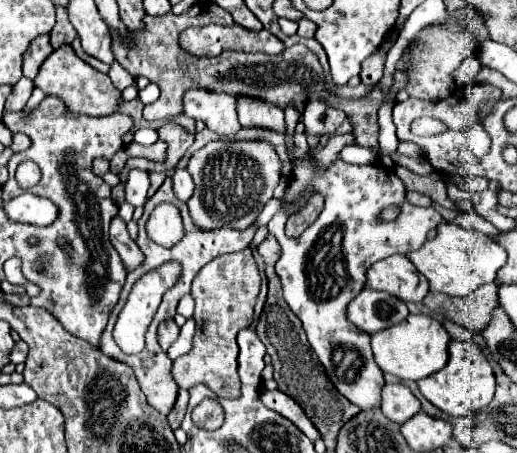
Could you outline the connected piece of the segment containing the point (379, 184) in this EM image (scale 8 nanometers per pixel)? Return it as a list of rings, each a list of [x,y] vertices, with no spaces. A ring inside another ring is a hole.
[[[288,154],[288,158],[294,166],[294,170],[290,174],[290,184],[288,184],[284,198],[280,200],[280,210],[268,222],[270,234],[282,246],[280,260],[276,262],[276,274],[280,276],[280,282],[282,282],[284,300],[290,306],[290,310],[302,320],[308,342],[314,348],[314,352],[318,354],[318,360],[326,368],[326,374],[332,380],[332,384],[336,386],[336,390],[344,398],[348,398],[354,406],[358,406],[362,412],[378,410],[382,404],[380,390],[384,386],[384,376],[372,358],[370,334],[356,330],[344,318],[344,310],[346,310],[348,302],[356,294],[360,294],[360,290],[366,286],[366,270],[376,260],[382,260],[382,258],[392,256],[392,254],[408,254],[412,250],[418,250],[426,242],[430,228],[436,228],[442,222],[442,216],[432,206],[428,206],[428,208],[412,206],[406,200],[406,188],[404,188],[402,180],[396,176],[394,170],[388,170],[384,166],[374,166],[374,164],[358,166],[358,164],[348,164],[342,158],[336,158],[326,168],[320,168],[316,164],[316,158],[300,158],[300,156],[292,156],[292,154]],[[304,194],[322,194],[326,200],[324,210],[318,216],[318,220],[308,230],[302,232],[302,236],[288,238],[284,234],[284,226],[286,226],[286,220],[290,216],[290,208]],[[386,206],[398,206],[400,208],[400,214],[396,220],[392,220],[392,222],[380,222],[378,220],[380,210]]]

